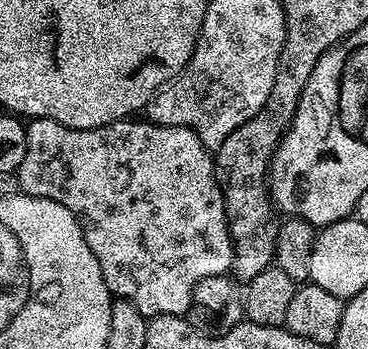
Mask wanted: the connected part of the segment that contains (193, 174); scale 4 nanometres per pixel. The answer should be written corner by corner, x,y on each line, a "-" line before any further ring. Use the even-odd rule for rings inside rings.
143,118
114,120
111,124
89,130
61,126
61,122
52,120
32,119
26,125
26,130
25,158
21,158
21,166
17,173
18,191
28,196
61,202
61,206
65,206
65,210
69,210
75,216
79,225
83,227
83,236
89,242
89,250
93,250
101,266
105,286
112,297
133,302
133,306
137,306
137,310
141,310
141,314
148,318
152,316
186,317
193,308
191,299
197,282
214,276
225,276
232,271
235,263
235,247
231,245
223,191
219,189
219,179
215,176
215,161
212,153
201,142
201,138
197,138
194,130
168,124
152,124

